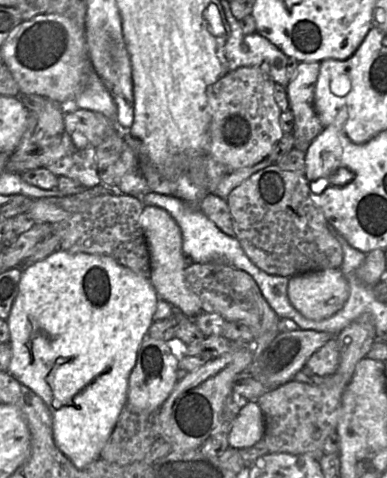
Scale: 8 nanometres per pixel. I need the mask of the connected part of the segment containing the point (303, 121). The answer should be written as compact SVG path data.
M299 62L286 87L289 110L294 116L294 142L311 143L323 128L314 106L320 62Z

